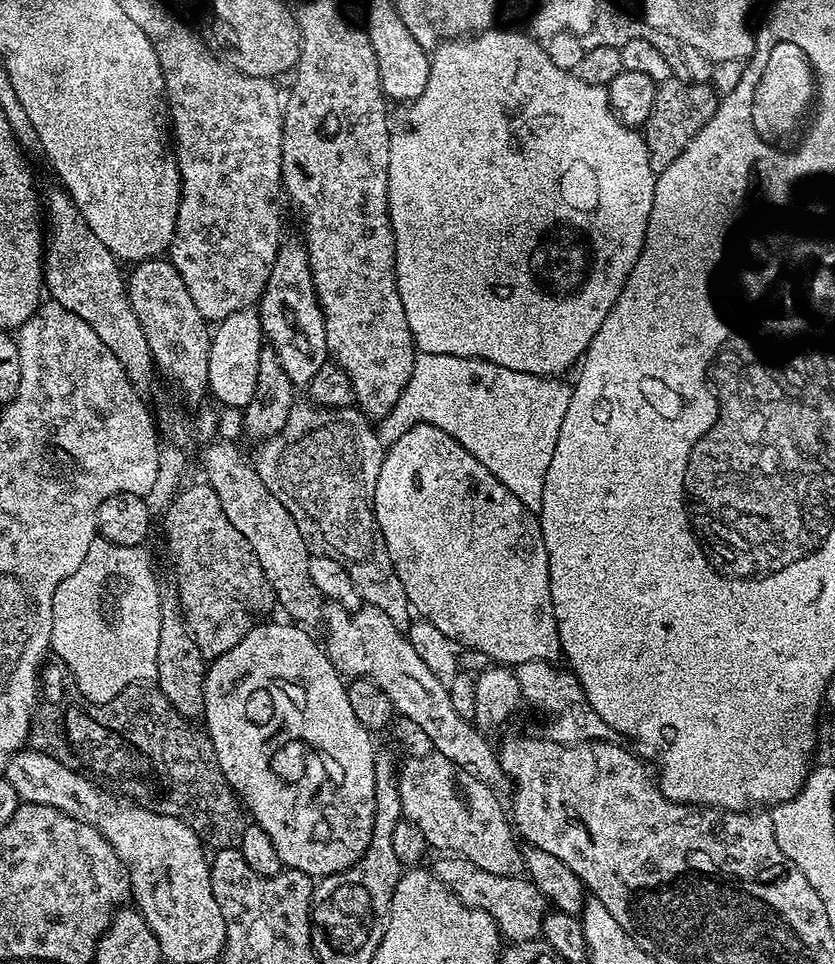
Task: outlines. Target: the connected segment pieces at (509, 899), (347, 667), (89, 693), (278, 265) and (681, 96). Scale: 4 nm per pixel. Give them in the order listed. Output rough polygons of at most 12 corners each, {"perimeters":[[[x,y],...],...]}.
{"perimeters":[[[444,854],[436,877],[494,918],[511,943],[539,940],[550,905],[523,875]],[[324,609],[341,676],[374,682],[433,749],[484,784],[497,749],[382,610]],[[95,547],[54,594],[81,697],[155,681],[151,558]],[[281,243],[263,339],[294,386],[329,363],[308,250]],[[711,83],[657,87],[642,126],[658,174],[714,118]]]}

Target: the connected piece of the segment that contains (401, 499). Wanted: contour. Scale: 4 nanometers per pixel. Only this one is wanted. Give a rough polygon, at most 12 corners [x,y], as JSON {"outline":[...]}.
{"outline":[[446,430],[374,508],[411,611],[500,666],[561,655],[531,512]]}

